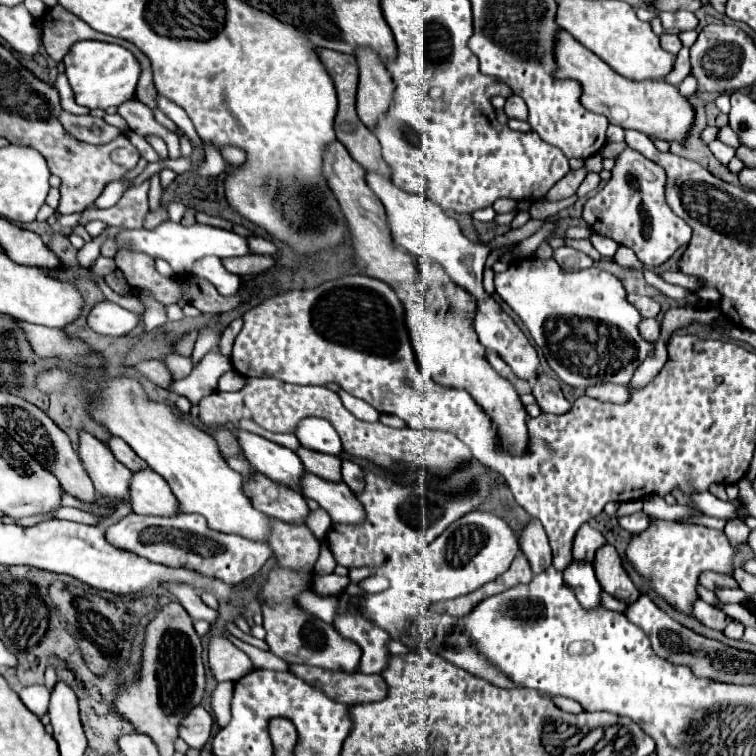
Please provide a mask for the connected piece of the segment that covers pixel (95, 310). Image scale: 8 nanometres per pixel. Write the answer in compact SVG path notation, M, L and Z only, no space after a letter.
M109 300L97 302L87 316L89 328L95 330L97 334L107 334L107 336L125 336L137 326L137 322L139 322L137 314Z

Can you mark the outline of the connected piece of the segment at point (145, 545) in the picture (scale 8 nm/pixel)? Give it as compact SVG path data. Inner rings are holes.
M135 512L127 514L117 524L105 530L107 542L115 548L135 552L151 562L167 564L173 568L195 568L207 576L219 576L227 584L241 584L249 576L261 570L261 566L273 556L269 544L255 544L253 540L215 532L207 526L207 520L199 514L177 514L175 518L155 518L139 516Z

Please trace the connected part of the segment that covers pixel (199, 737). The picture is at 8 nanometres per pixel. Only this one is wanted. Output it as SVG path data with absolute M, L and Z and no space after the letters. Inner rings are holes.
M197 706L183 720L181 730L179 730L179 736L189 744L189 748L201 750L205 746L205 742L209 740L211 726L213 726L211 714L203 706Z

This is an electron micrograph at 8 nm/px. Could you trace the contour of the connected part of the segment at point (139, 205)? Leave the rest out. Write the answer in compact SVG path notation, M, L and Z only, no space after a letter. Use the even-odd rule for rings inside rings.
M145 180L141 186L129 188L123 198L111 206L111 208L93 208L89 206L83 212L81 224L97 218L105 222L107 226L123 226L123 228L143 228L145 216L149 212L147 206L147 192L149 192L149 180Z

